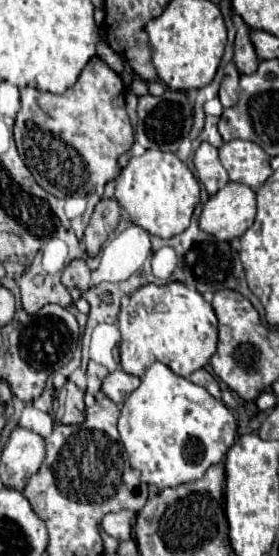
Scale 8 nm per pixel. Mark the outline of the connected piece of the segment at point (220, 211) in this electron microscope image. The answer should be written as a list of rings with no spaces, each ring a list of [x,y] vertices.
[[[228,182],[202,208],[200,228],[218,240],[240,238],[256,218],[256,192],[244,184]]]

